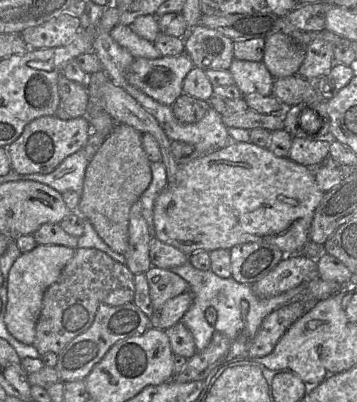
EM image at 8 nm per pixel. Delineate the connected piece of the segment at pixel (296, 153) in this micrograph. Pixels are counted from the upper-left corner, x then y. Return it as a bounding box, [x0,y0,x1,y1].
[288,136,331,168]

